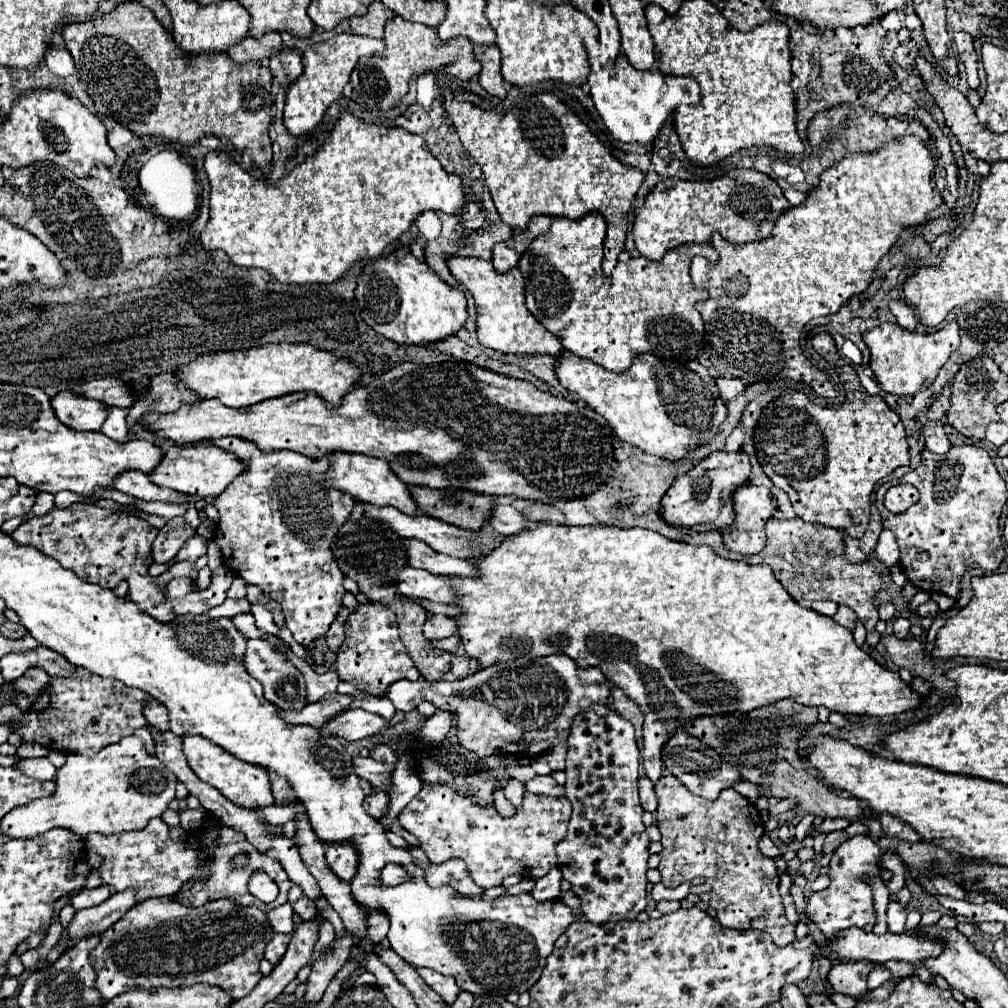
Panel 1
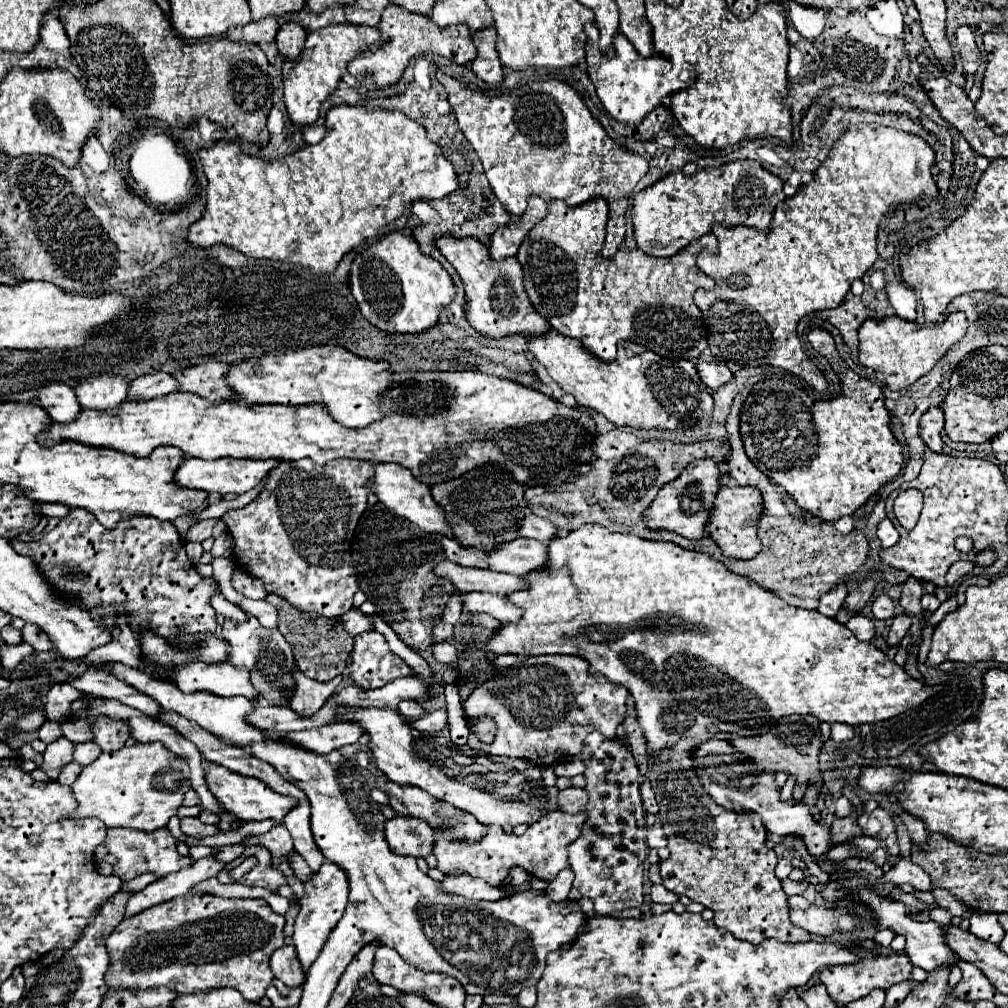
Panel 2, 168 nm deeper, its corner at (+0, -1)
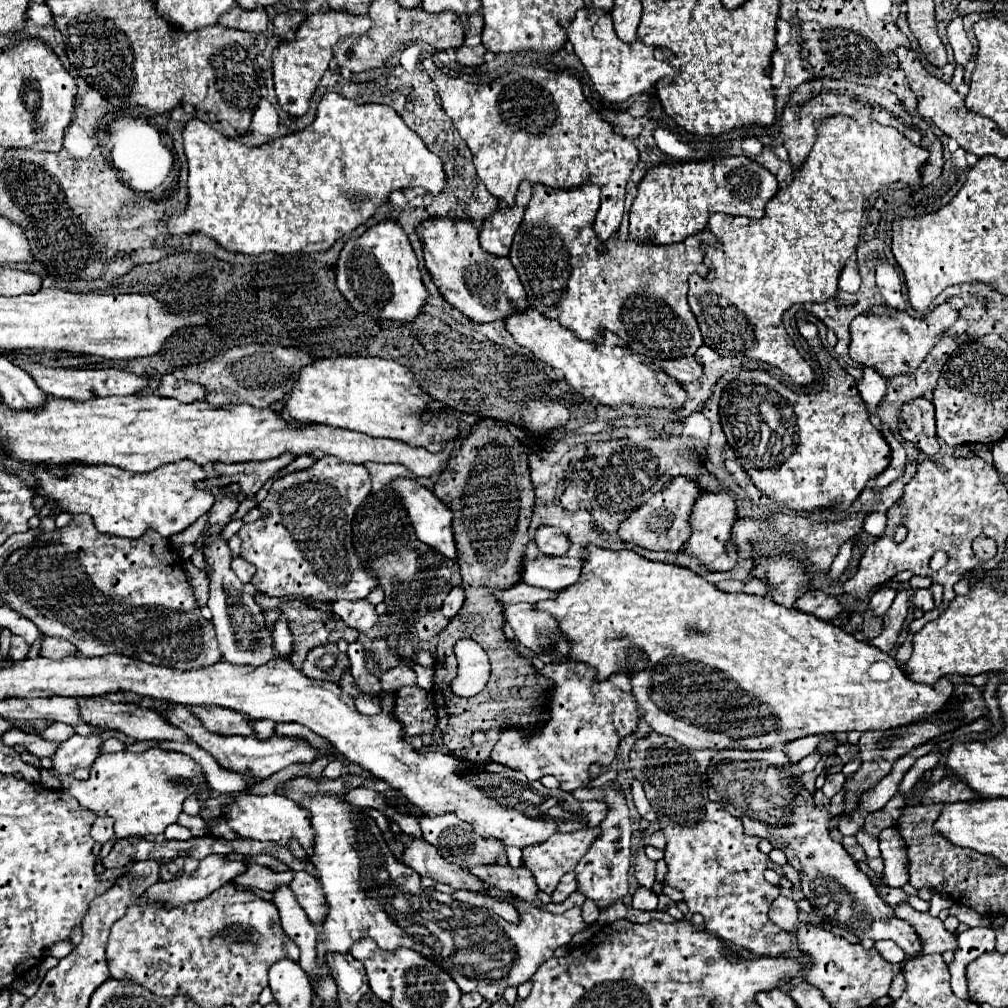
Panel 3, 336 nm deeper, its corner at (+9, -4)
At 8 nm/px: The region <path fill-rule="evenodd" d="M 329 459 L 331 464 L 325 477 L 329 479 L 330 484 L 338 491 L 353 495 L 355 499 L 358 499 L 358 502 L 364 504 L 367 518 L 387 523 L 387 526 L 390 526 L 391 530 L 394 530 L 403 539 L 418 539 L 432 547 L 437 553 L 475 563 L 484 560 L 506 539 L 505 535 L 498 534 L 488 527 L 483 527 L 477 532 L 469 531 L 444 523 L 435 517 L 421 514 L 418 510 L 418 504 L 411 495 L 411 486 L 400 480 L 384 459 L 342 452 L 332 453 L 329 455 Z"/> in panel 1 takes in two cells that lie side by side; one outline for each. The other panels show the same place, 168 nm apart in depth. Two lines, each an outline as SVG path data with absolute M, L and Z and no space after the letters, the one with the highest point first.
M332 453L329 455L331 460L330 468L325 477L330 484L338 491L353 495L358 502L370 504L375 507L395 507L398 511L405 512L406 515L416 516L420 514L418 504L412 497L411 486L404 483L398 475L394 474L389 463L384 459L368 457L357 453Z
M365 504L364 506L365 516L367 518L387 523L387 526L390 526L391 530L394 530L394 532L402 536L403 539L418 539L432 547L437 553L475 563L484 560L490 552L494 552L494 549L497 549L506 539L505 535L498 534L496 531L488 529L488 527L483 527L477 532L469 531L459 529L459 527L449 525L449 523L444 523L444 521L440 519L435 519L435 517L429 517L421 513L416 516L410 516L406 515L405 512L398 511L395 507L375 507L370 504Z

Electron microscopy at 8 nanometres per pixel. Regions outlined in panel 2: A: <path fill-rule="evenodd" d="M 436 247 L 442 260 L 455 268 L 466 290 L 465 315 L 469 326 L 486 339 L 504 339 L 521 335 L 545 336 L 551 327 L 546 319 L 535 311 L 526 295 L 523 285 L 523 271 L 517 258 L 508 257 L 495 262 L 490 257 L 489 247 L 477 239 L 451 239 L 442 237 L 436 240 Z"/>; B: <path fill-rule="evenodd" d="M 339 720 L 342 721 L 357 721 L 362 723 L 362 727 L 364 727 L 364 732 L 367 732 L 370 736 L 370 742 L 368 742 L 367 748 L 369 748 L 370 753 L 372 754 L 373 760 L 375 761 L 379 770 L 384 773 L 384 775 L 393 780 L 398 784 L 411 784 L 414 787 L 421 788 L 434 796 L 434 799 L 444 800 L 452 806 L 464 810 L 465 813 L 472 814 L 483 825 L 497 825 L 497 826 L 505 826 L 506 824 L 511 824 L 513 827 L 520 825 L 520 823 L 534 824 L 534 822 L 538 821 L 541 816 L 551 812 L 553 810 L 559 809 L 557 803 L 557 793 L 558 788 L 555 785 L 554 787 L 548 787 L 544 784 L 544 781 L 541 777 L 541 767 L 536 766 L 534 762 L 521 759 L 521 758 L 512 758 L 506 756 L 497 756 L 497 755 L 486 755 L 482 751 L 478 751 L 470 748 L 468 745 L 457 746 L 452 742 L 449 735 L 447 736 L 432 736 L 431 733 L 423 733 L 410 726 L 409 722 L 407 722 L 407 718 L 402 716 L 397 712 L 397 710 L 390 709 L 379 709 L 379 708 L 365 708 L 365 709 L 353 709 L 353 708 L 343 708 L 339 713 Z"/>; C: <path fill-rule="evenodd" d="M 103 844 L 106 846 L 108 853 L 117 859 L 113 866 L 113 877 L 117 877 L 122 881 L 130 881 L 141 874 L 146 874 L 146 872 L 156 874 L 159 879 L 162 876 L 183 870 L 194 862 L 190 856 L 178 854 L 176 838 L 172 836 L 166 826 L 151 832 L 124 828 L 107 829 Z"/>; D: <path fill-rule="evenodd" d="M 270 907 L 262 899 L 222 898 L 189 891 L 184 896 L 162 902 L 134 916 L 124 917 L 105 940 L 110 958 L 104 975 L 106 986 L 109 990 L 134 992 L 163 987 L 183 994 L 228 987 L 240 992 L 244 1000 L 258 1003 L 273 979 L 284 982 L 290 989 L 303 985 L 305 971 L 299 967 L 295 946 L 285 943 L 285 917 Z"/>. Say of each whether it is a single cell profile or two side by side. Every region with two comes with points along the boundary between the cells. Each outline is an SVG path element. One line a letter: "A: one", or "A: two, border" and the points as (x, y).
A: one
B: one
C: one
D: two, border (284, 943), (277, 947), (269, 957), (269, 967), (275, 978)

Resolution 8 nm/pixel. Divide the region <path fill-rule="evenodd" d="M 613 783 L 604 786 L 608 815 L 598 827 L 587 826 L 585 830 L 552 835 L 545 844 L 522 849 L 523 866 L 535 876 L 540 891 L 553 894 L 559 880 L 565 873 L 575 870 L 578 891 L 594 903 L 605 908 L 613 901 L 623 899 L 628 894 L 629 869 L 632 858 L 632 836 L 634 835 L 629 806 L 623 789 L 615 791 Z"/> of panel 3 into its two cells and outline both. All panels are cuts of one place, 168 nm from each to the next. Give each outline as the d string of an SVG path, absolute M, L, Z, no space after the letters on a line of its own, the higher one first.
M613 783L604 786L605 803L609 806L608 815L601 822L601 835L593 841L592 847L581 858L581 862L575 866L575 873L578 881L578 891L588 899L593 899L594 903L605 908L613 901L623 899L628 894L629 869L632 858L632 836L634 835L629 806L623 789L615 791Z
M587 826L585 830L552 835L552 838L548 839L548 842L545 844L522 849L523 866L535 876L540 891L552 896L559 880L563 878L565 873L569 873L575 869L575 866L581 862L581 858L589 851L593 841L595 841L599 835L601 835L600 826Z

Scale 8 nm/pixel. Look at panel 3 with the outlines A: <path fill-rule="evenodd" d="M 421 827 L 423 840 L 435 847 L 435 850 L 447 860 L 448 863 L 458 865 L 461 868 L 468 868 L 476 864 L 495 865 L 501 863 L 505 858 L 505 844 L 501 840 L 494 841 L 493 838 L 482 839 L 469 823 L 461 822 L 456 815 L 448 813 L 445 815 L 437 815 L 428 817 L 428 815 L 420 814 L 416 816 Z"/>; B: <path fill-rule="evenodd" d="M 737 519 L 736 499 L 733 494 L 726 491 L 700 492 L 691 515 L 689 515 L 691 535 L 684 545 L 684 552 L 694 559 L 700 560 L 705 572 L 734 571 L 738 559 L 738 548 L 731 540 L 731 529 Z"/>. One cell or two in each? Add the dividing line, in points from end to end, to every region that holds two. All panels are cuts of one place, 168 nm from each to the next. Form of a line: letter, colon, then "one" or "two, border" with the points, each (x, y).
A: one
B: one

